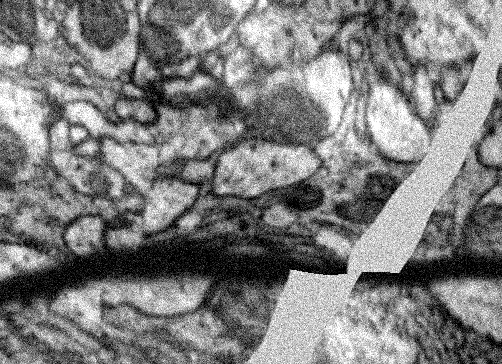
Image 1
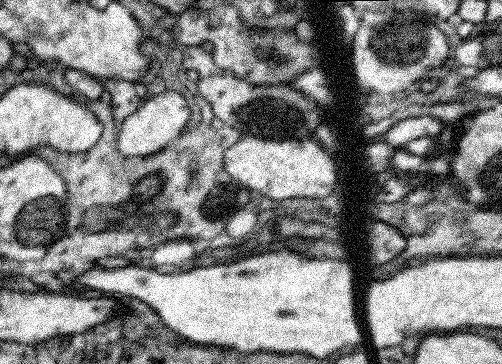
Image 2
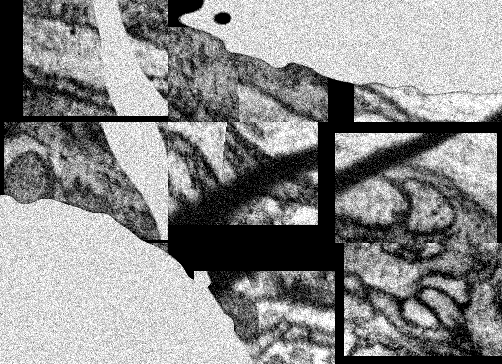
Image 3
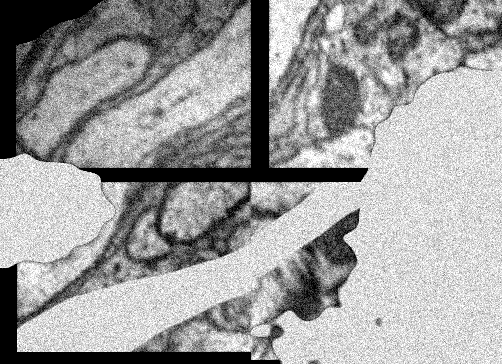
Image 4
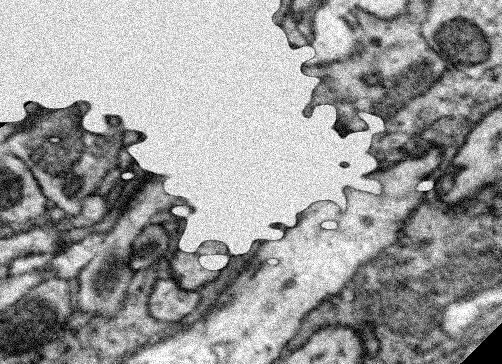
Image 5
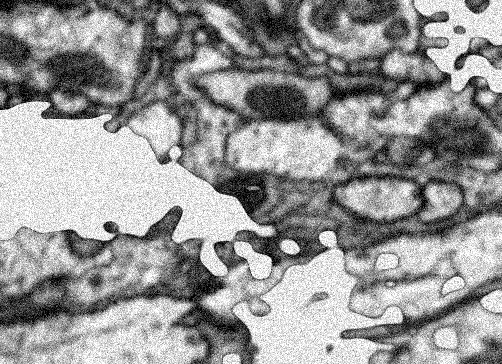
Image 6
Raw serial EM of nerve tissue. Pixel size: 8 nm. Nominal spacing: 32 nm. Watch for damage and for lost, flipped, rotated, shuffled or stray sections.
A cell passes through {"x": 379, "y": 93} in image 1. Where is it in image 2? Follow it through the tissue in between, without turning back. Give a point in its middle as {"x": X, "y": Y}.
{"x": 147, "y": 130}

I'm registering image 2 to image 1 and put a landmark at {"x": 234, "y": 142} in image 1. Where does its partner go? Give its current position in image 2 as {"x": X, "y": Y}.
{"x": 322, "y": 145}

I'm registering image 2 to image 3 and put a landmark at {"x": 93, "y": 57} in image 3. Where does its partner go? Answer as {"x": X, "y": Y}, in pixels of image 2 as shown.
{"x": 42, "y": 320}

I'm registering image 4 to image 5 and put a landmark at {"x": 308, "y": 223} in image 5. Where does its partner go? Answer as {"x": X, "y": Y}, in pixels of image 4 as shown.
{"x": 235, "y": 92}

